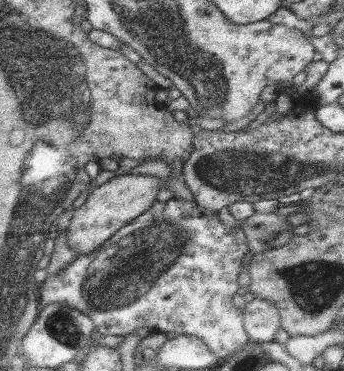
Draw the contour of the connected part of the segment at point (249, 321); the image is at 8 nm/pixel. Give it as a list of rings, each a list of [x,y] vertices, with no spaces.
[[[255,297],[252,301],[246,302],[242,308],[244,314],[245,332],[249,335],[249,339],[254,343],[272,342],[275,335],[281,329],[281,315],[278,307],[270,303],[267,299]]]

